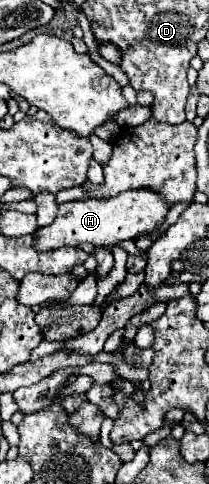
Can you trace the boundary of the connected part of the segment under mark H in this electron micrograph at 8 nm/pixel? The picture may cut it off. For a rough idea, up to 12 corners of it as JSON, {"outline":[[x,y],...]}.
{"outline":[[152,192],[58,206],[34,248],[114,246],[168,214]]}

